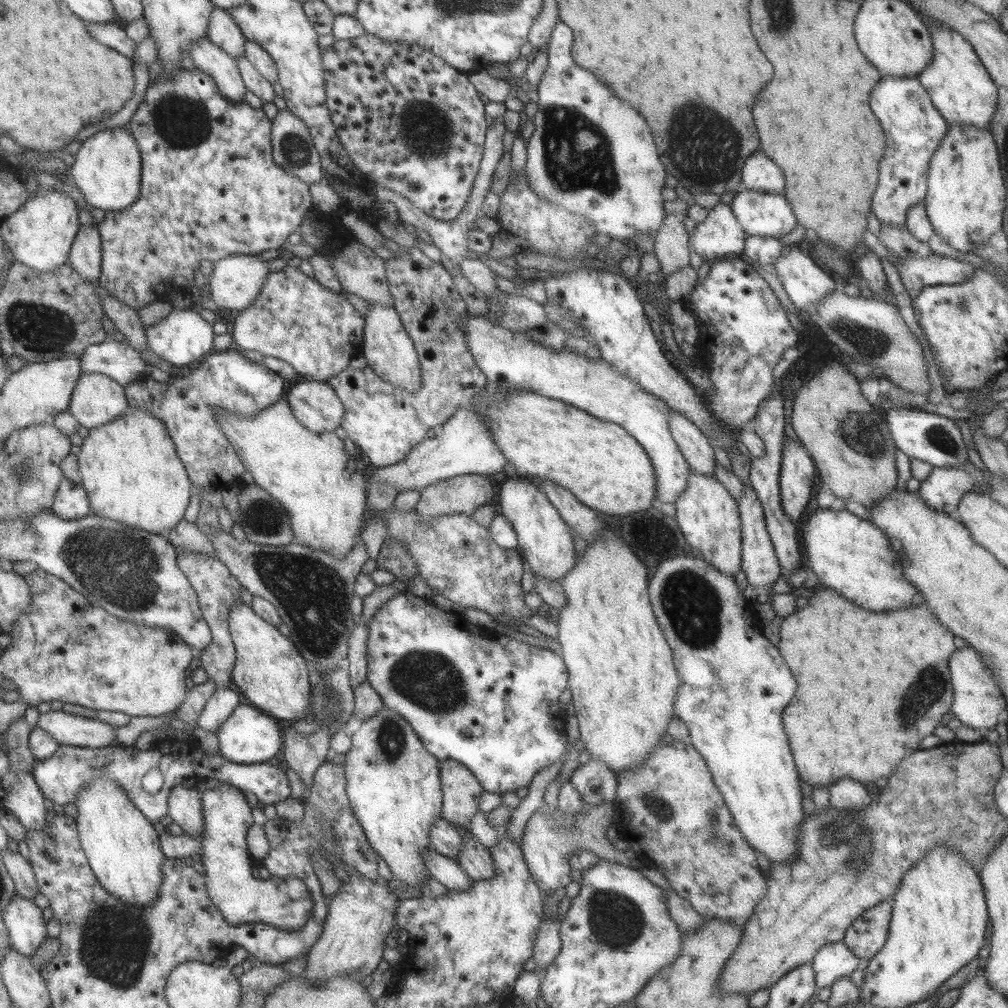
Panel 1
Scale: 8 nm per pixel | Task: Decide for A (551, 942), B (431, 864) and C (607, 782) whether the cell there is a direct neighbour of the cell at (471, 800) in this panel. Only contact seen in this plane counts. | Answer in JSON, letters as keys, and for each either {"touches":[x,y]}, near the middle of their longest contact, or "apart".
{"A":"apart","B":"apart","C":"apart"}

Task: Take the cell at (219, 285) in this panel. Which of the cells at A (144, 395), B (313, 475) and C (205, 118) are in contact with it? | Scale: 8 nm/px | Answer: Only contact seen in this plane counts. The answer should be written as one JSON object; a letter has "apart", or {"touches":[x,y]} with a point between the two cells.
{"A":"apart","B":"apart","C":{"touches":[235,255]}}

